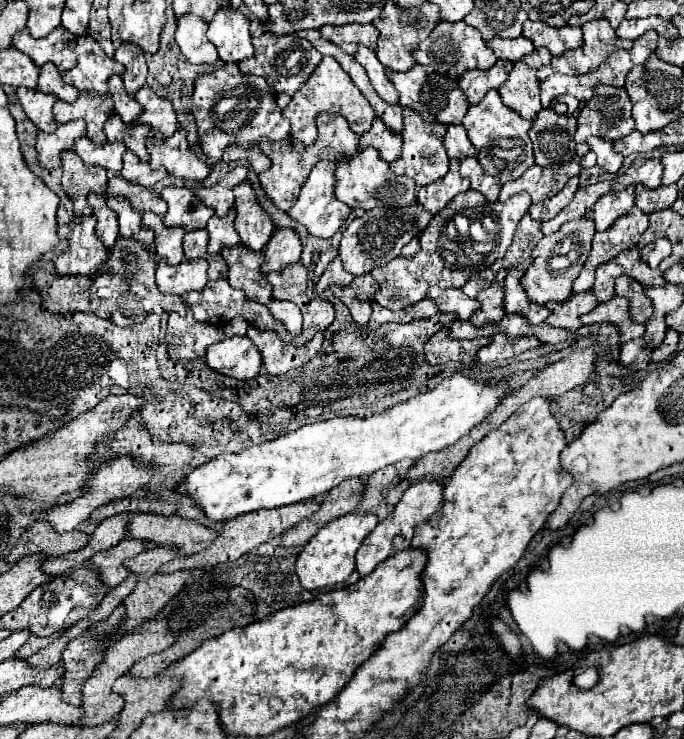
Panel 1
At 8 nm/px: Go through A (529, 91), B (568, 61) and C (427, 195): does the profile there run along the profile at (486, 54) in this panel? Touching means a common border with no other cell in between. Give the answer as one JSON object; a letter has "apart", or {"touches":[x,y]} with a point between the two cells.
{"A":"apart","B":"apart","C":"apart"}

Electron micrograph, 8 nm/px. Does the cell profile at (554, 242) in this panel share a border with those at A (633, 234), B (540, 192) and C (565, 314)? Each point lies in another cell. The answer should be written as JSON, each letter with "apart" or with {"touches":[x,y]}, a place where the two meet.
{"A":{"touches":[584,263]},"B":"apart","C":{"touches":[558,301]}}

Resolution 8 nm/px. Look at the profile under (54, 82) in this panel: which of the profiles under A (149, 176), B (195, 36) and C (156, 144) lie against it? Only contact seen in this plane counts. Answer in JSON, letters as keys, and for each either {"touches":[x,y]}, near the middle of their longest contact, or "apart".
{"A":"apart","B":"apart","C":"apart"}

